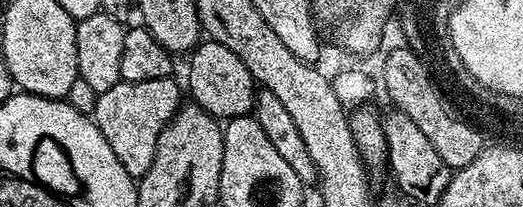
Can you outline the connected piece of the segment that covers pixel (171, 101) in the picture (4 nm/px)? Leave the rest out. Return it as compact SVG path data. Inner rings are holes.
M172 78L146 82L125 80L96 97L94 119L98 130L102 130L106 142L110 142L110 150L114 150L118 162L122 162L124 169L134 178L144 177L150 170L159 135L182 104L180 88L174 81Z

